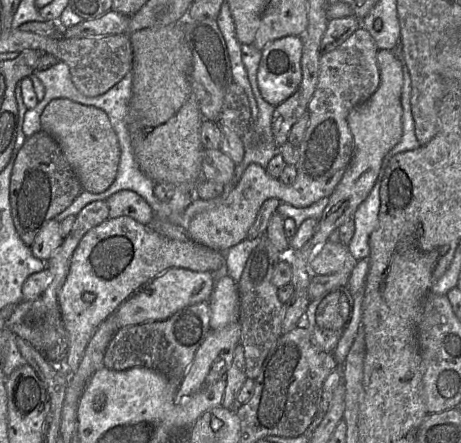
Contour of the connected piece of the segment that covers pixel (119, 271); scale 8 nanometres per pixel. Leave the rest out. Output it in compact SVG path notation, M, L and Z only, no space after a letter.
M128 216L108 218L93 227L75 249L68 276L58 295L62 322L68 338L63 369L69 376L74 373L99 325L124 301L167 269L214 272L220 269L224 262L225 252L194 241L168 239L148 225Z

